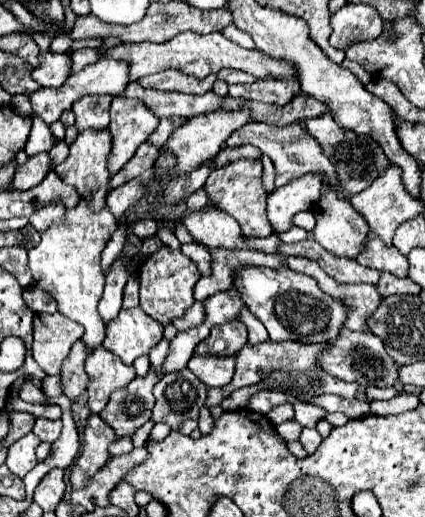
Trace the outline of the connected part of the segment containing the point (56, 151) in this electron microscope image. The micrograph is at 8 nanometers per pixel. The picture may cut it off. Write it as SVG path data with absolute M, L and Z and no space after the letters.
M57 142L57 144L51 148L51 152L49 152L51 166L55 168L55 166L61 164L67 156L69 156L69 146L67 146L67 142Z

